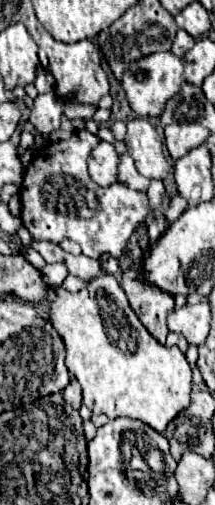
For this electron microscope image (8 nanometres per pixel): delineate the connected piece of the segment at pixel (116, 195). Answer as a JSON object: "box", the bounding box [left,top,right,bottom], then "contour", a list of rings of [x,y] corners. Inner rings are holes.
{"box":[19,129,149,259],"contour":[[[83,129],[73,131],[65,141],[55,141],[37,149],[31,163],[25,167],[19,187],[21,219],[33,237],[53,243],[71,239],[79,243],[83,255],[91,259],[99,259],[101,253],[123,259],[129,237],[149,213],[149,201],[145,191],[133,191],[121,183],[99,187],[91,181],[87,157],[97,143],[99,139]]]}

